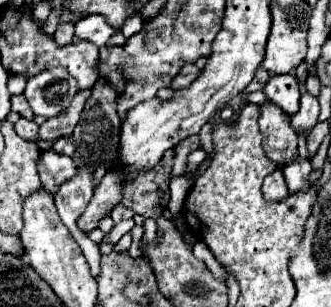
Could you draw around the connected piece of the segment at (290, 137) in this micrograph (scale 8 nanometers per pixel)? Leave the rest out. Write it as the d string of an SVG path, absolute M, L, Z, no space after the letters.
M263 103L259 105L259 111L263 149L269 159L283 167L297 155L297 133L289 127L289 117L275 103Z

